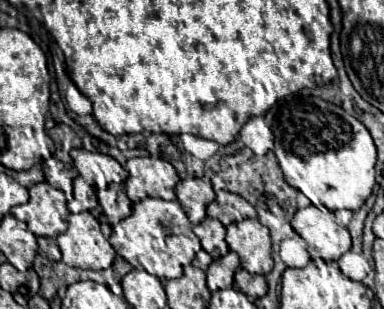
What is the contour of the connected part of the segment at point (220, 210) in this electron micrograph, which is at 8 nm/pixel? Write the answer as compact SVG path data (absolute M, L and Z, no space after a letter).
M219 190L215 200L207 206L207 216L217 218L223 226L227 226L231 222L239 222L239 220L245 220L245 218L257 218L257 212L239 194Z

